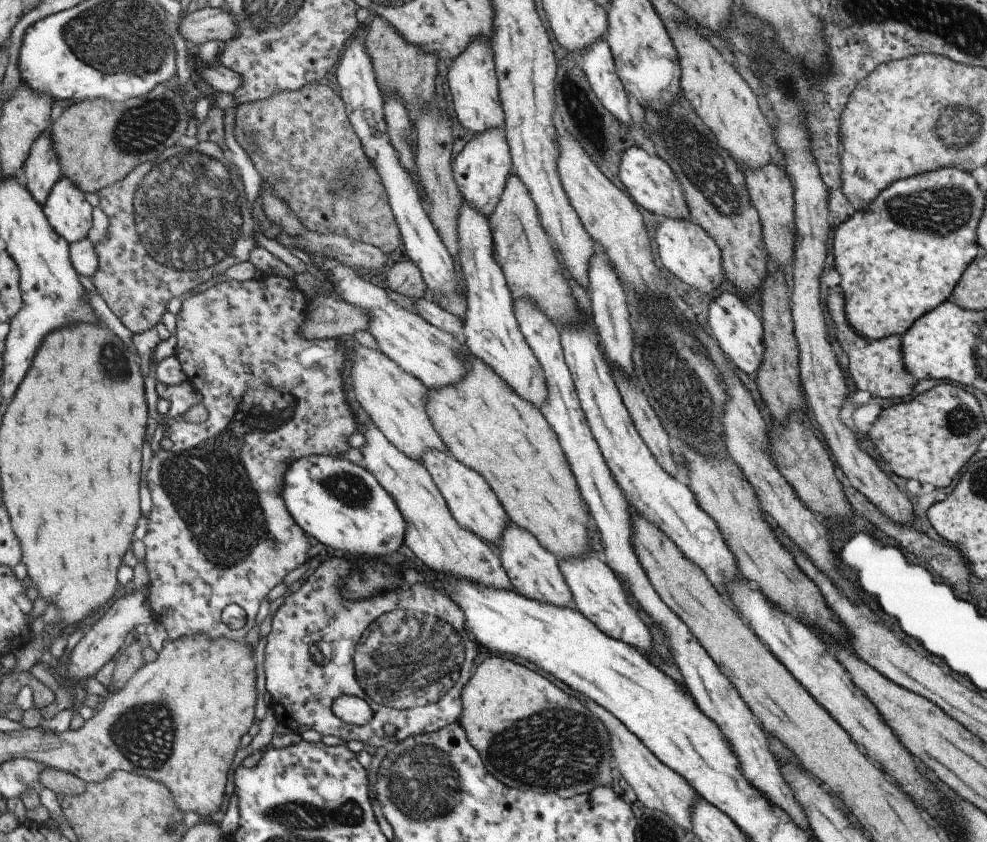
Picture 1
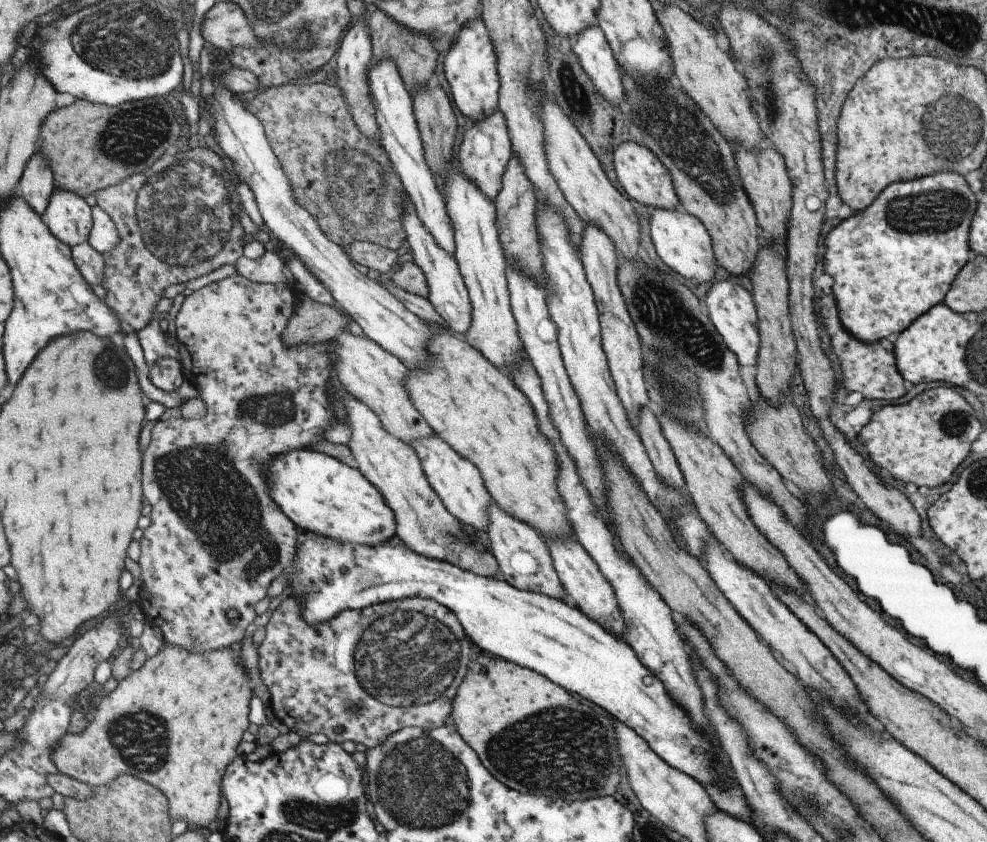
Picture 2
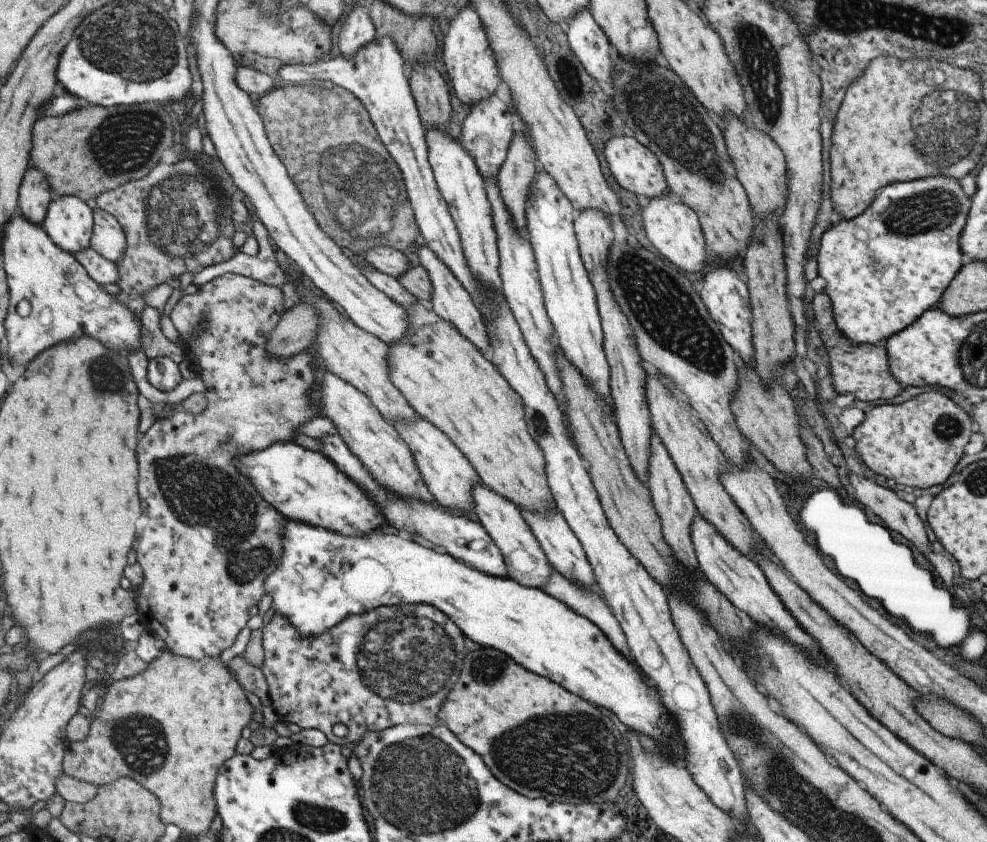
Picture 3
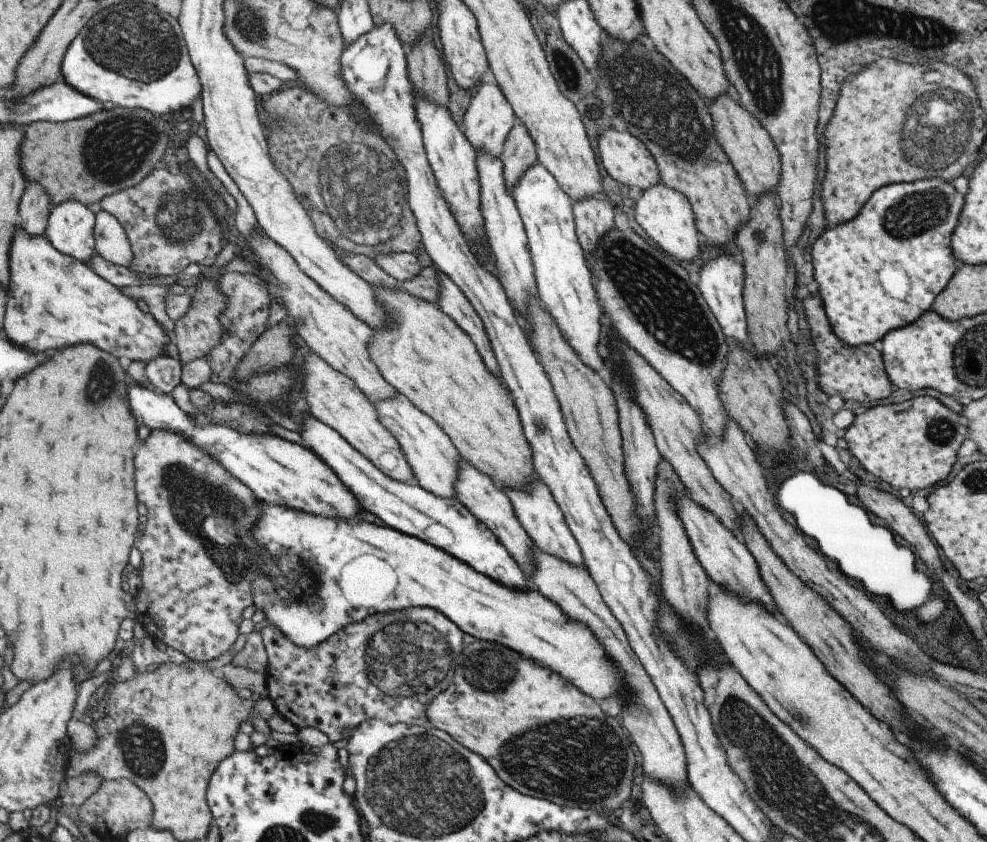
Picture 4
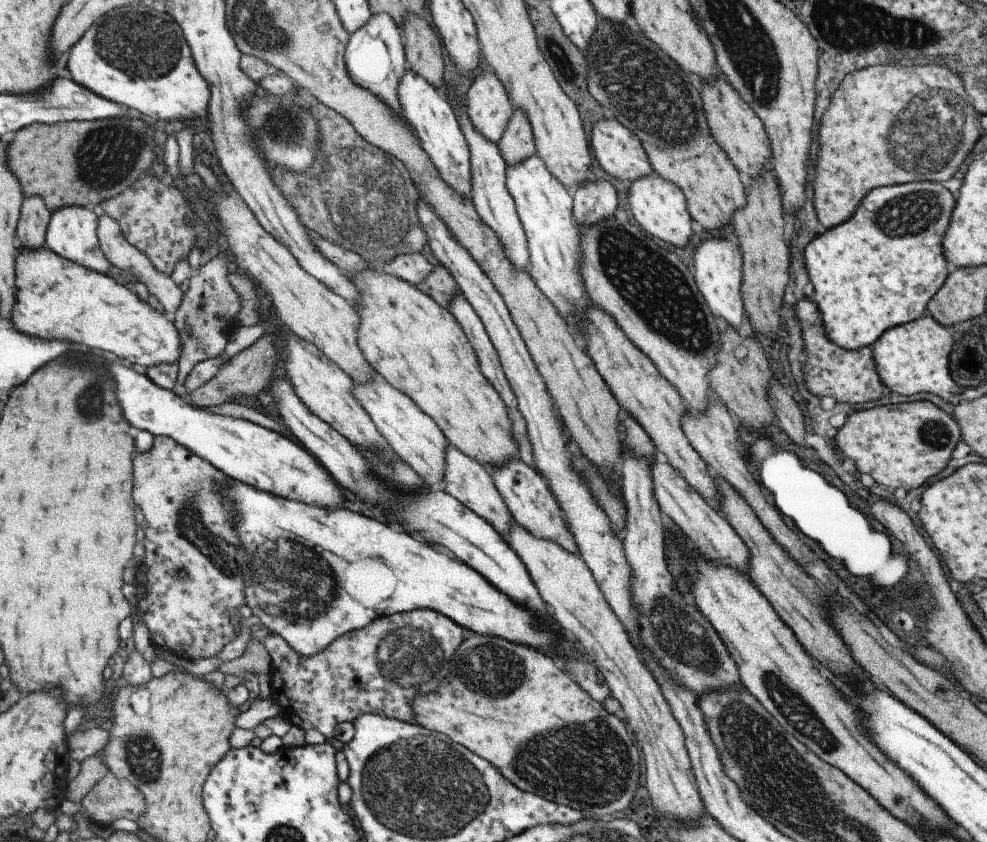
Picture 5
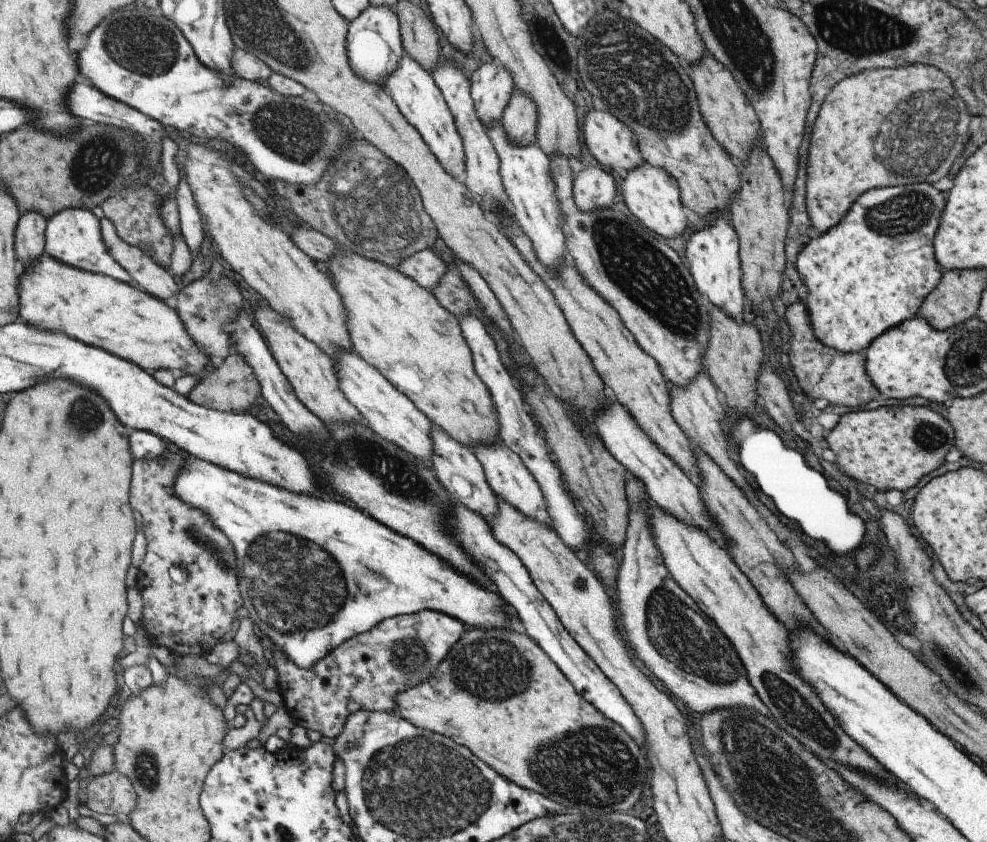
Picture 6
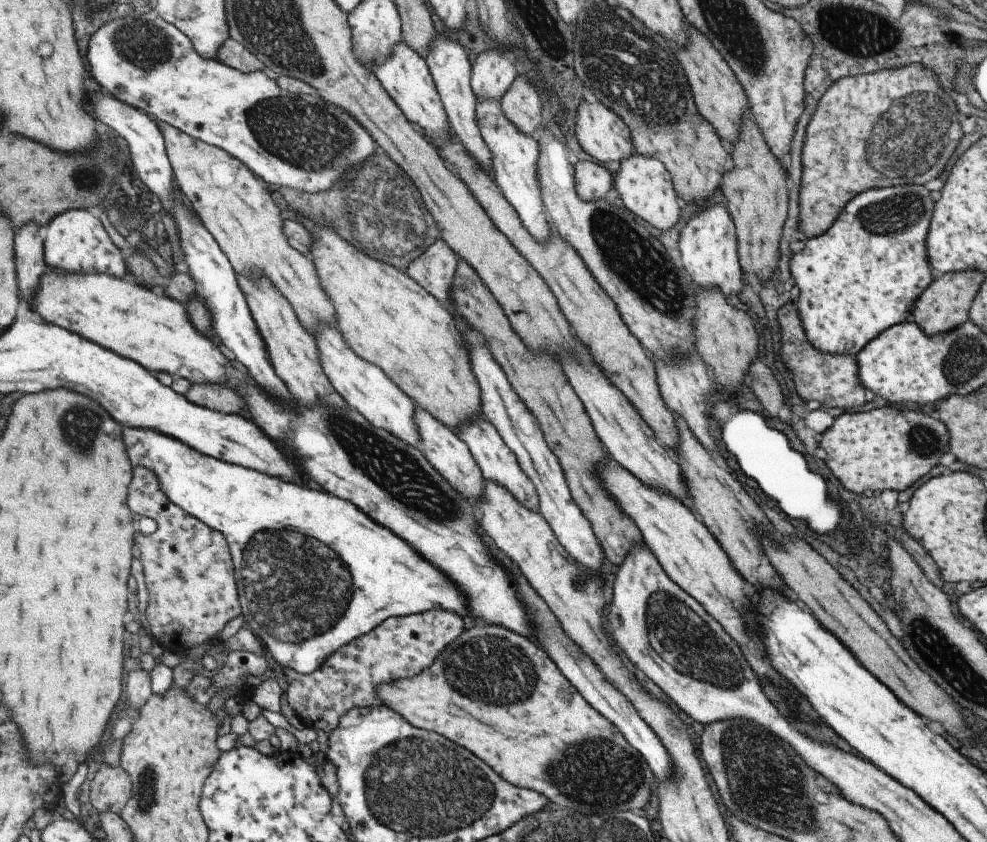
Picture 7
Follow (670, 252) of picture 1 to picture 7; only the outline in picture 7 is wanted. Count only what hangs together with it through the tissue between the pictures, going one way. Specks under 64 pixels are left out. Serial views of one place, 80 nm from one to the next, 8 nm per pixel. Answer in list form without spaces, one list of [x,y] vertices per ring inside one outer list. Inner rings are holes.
[[[635,152],[619,163],[619,170],[613,174],[612,186],[619,193],[616,202],[635,217],[645,220],[657,230],[669,230],[677,224],[679,206],[672,187],[670,174],[657,159]]]

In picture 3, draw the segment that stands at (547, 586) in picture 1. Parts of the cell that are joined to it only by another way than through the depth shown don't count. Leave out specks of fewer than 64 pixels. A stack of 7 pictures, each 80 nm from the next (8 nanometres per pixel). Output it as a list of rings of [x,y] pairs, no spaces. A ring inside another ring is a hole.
[[[479,480],[472,490],[472,497],[474,498],[473,518],[477,519],[496,544],[506,568],[506,578],[527,588],[540,589],[549,580],[552,567],[537,539],[532,535],[531,529],[522,517],[520,510],[508,500],[492,493]]]

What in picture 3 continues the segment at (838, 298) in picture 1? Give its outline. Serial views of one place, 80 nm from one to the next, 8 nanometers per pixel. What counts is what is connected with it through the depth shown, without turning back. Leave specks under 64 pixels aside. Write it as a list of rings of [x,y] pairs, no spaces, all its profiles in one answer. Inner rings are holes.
[[[815,293],[812,298],[814,318],[820,325],[820,337],[829,356],[829,372],[837,394],[852,393],[859,400],[891,400],[903,390],[890,373],[884,342],[875,345],[853,344],[842,336],[837,328],[830,308],[829,297],[825,293]]]

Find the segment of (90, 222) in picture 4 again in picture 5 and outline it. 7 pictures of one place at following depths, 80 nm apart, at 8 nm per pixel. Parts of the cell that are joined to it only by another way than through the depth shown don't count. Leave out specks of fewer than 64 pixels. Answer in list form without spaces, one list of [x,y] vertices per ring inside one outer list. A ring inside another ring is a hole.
[[[67,206],[64,209],[57,210],[53,213],[48,232],[46,235],[46,247],[53,250],[55,254],[63,256],[71,260],[71,262],[79,263],[84,268],[93,270],[110,277],[115,276],[116,267],[109,262],[109,258],[105,256],[105,252],[101,249],[99,236],[100,218],[97,214],[83,206]]]

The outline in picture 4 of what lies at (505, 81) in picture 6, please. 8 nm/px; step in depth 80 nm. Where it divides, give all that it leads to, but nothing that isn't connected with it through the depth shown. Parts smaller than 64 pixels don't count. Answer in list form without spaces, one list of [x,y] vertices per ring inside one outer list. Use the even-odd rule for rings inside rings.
[[[481,83],[472,92],[469,106],[466,108],[462,122],[460,125],[461,132],[474,152],[484,151],[490,157],[498,159],[503,152],[503,143],[506,136],[515,124],[516,118],[500,88],[495,84]]]

